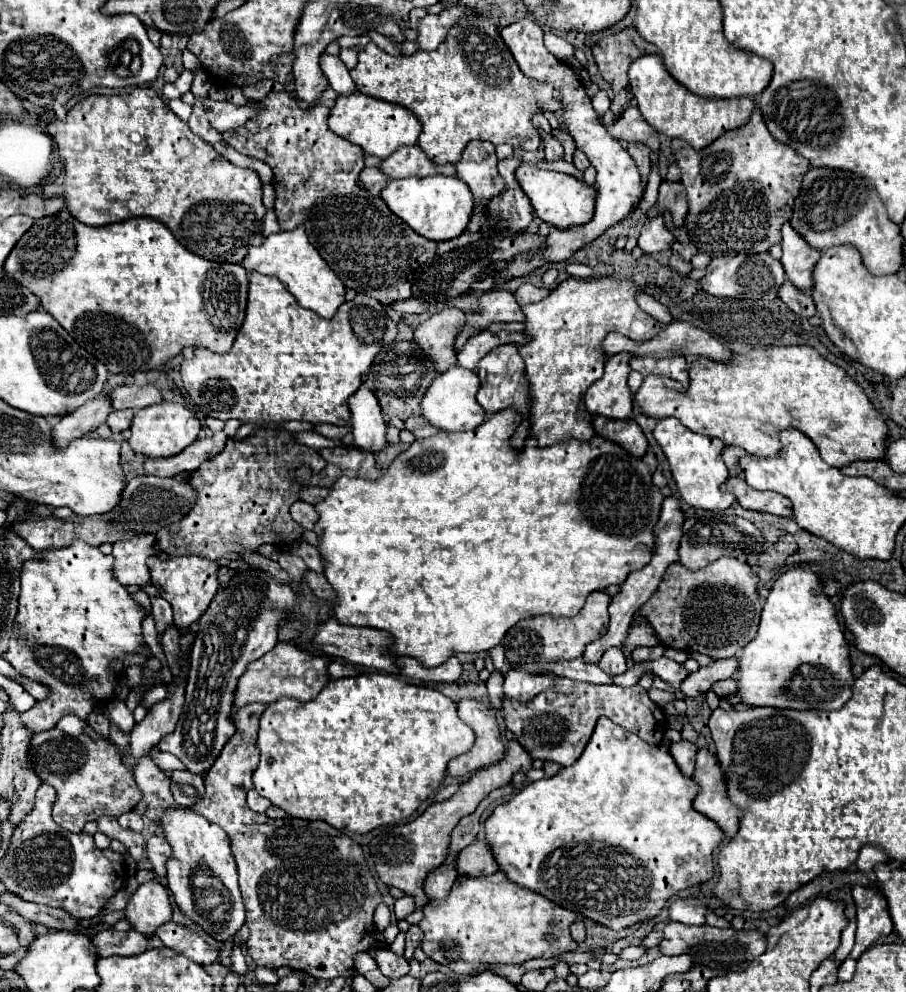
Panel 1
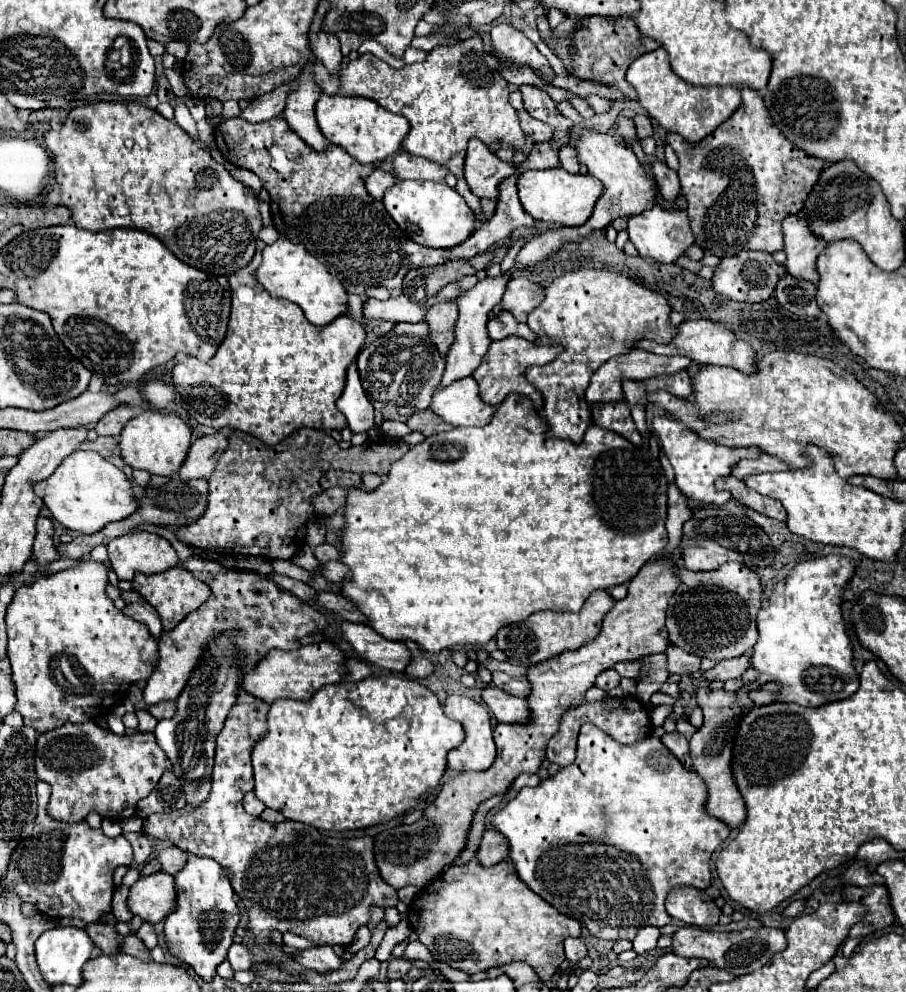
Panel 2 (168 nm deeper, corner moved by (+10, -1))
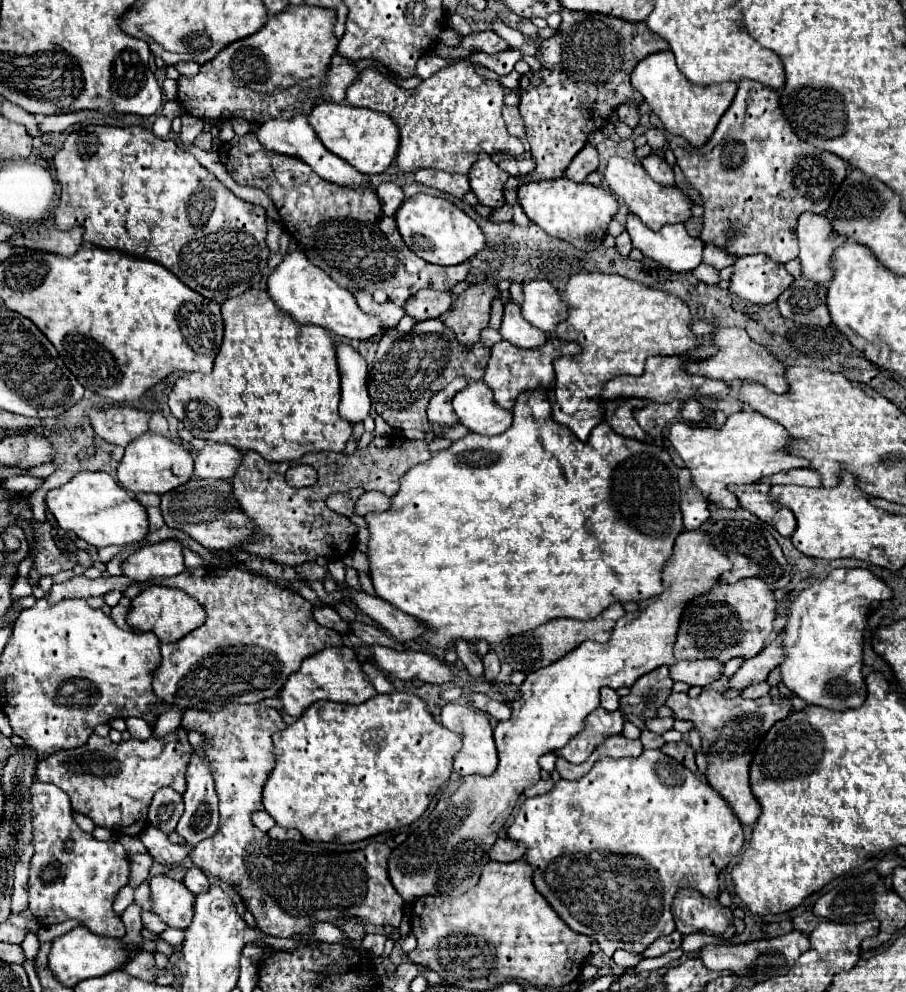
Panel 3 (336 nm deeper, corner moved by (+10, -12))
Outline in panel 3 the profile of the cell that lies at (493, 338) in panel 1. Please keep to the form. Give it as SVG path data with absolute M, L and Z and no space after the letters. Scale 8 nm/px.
M512 283L510 293L512 293L512 299L504 307L502 325L498 329L502 339L522 349L534 349L534 347L544 345L548 335L544 331L538 331L536 327L530 327L530 323L526 323L518 311L518 303L522 301L522 287Z

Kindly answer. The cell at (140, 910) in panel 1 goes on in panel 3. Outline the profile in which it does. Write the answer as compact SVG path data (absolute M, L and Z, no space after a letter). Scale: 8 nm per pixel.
M158 875L150 879L150 901L152 911L168 925L184 929L192 919L194 893L182 887L182 881Z

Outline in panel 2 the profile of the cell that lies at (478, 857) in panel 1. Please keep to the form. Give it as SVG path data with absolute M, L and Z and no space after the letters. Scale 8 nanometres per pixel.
M490 828L484 832L482 846L476 852L476 856L484 866L494 866L508 856L508 842L504 840L504 836L498 830Z

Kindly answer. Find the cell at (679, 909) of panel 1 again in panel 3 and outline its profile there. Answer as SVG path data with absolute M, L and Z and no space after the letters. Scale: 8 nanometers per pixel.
M682 889L676 893L672 915L676 929L682 935L710 933L720 937L734 937L734 929L730 925L730 909L722 907L718 899L706 899L694 889Z

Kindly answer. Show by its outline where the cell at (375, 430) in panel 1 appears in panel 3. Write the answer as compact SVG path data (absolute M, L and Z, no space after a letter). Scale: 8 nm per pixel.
M338 343L338 367L342 379L340 417L348 423L364 421L370 415L370 397L366 389L368 369L366 361L348 343Z

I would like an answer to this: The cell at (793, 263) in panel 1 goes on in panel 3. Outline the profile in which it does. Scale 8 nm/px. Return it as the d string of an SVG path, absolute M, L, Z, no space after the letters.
M802 213L798 219L796 235L798 235L798 245L800 245L800 265L802 265L802 275L814 283L828 283L832 279L832 269L830 269L830 259L832 251L844 241L840 235L830 241L830 221L822 215L816 213Z

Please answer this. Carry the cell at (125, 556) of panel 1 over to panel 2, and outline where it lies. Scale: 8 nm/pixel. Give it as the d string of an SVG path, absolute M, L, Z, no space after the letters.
M132 532L132 534L124 534L120 538L114 538L108 546L108 558L110 558L110 564L114 568L114 572L118 574L120 580L134 580L136 572L140 574L160 574L172 566L178 566L178 554L176 550L172 548L172 544L158 536L158 534L150 534L150 532Z

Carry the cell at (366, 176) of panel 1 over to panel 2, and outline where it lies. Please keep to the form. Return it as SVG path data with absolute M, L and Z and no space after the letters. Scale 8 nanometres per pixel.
M380 168L374 170L374 172L370 174L370 178L366 180L366 188L368 188L370 196L376 198L376 200L382 200L382 196L386 194L386 190L392 188L394 184L396 184L396 178L394 178L392 174L380 170Z

